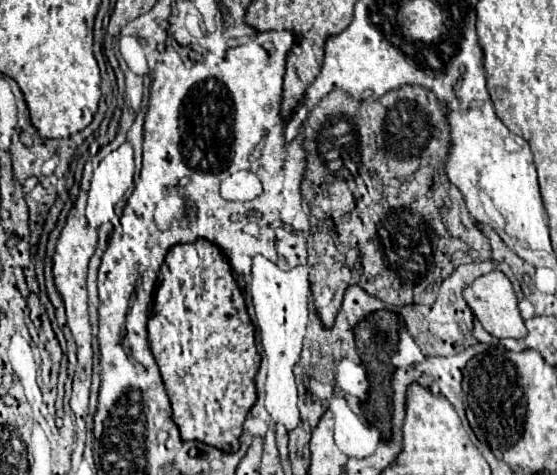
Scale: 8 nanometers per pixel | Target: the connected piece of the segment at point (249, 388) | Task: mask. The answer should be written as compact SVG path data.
M199 238L191 244L177 244L169 250L157 276L147 330L181 438L199 440L223 452L237 452L245 416L257 400L255 374L261 356L255 348L255 326L249 320L243 292L237 286L229 260L219 246Z

